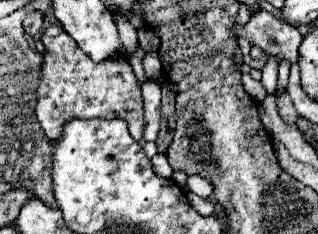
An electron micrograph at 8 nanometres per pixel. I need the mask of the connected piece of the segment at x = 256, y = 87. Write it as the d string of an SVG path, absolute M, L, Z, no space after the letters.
M242 76L242 82L244 82L244 90L246 90L256 102L262 102L262 100L268 96L266 88L262 86L262 82L256 82L256 80L252 80L250 76Z

